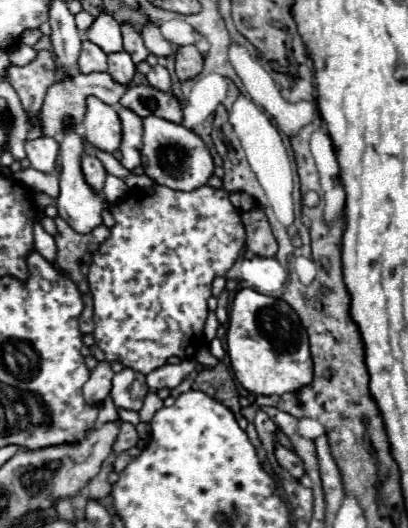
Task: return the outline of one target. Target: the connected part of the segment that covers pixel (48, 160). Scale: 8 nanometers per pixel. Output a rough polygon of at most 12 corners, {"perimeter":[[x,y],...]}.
{"perimeter":[[42,136],[24,144],[34,170],[54,172],[58,142]]}

